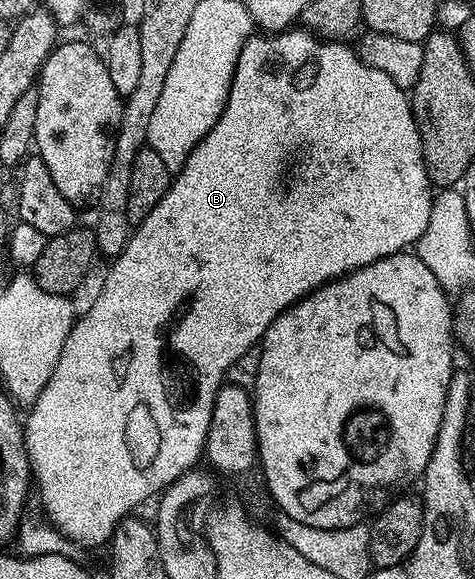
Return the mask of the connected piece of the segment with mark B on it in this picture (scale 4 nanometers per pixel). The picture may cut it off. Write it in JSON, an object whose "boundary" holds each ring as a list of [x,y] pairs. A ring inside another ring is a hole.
{"boundary":[[[303,28],[264,32],[259,36],[251,37],[242,48],[241,55],[238,56],[236,70],[233,73],[233,80],[229,86],[228,102],[225,104],[224,111],[221,112],[220,119],[214,124],[212,130],[194,146],[185,160],[184,166],[171,179],[166,196],[162,196],[162,200],[158,200],[154,212],[150,212],[150,216],[146,216],[146,220],[139,222],[135,229],[131,231],[128,242],[124,245],[124,251],[109,265],[112,267],[109,268],[108,275],[105,276],[104,283],[100,286],[100,295],[93,300],[92,307],[85,314],[83,311],[77,317],[75,324],[72,326],[70,336],[66,336],[66,344],[62,344],[62,356],[58,356],[58,364],[54,368],[46,388],[42,388],[42,392],[36,397],[35,402],[31,403],[29,410],[32,411],[29,412],[28,418],[26,414],[24,443],[28,449],[28,462],[32,465],[35,489],[36,486],[40,489],[40,502],[44,505],[45,514],[43,514],[43,517],[51,525],[55,526],[58,533],[64,535],[69,543],[76,545],[77,542],[80,546],[100,546],[104,542],[105,545],[111,539],[113,532],[118,528],[120,521],[129,517],[135,511],[132,509],[139,502],[146,501],[151,494],[153,496],[159,495],[174,479],[181,478],[182,475],[188,473],[189,470],[199,463],[196,461],[199,458],[201,460],[202,455],[205,453],[205,442],[208,438],[211,410],[214,408],[215,396],[220,388],[225,385],[230,364],[234,364],[234,360],[238,360],[238,356],[242,356],[242,352],[259,347],[266,328],[270,328],[270,324],[279,314],[286,312],[294,303],[301,302],[313,290],[317,290],[317,288],[324,286],[328,282],[334,282],[336,279],[344,277],[345,274],[353,274],[358,268],[374,264],[391,254],[399,254],[405,248],[415,247],[416,242],[422,236],[422,232],[426,232],[426,224],[430,221],[434,187],[432,181],[428,179],[428,173],[424,167],[420,130],[416,127],[416,118],[412,114],[412,103],[409,95],[401,86],[394,84],[394,80],[390,76],[386,76],[386,72],[367,66],[356,55],[355,49],[343,41],[325,40]]]}

